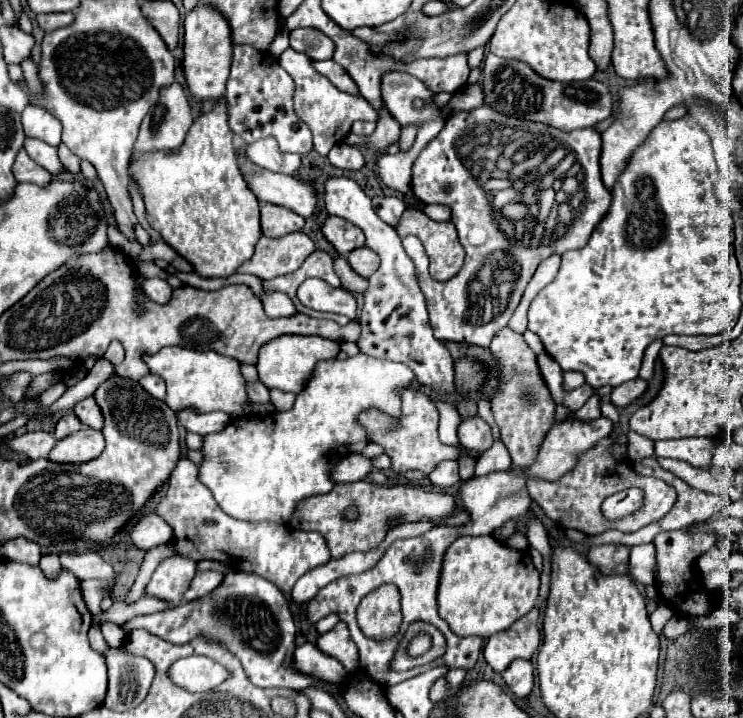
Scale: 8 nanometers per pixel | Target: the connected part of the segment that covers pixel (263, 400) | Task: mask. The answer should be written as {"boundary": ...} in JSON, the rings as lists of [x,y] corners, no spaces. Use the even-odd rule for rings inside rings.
{"boundary":[[[256,382],[256,384],[246,384],[248,386],[248,396],[252,402],[256,404],[268,404],[270,402],[270,394],[268,394],[268,388],[262,384],[262,382]]]}

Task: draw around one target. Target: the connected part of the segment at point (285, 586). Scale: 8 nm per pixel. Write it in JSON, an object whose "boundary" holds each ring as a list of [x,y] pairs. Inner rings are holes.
{"boundary":[[[182,458],[174,468],[166,486],[166,496],[156,506],[156,512],[174,528],[172,544],[176,554],[196,562],[216,560],[234,570],[260,574],[282,592],[290,592],[302,574],[330,560],[326,540],[316,532],[288,530],[278,522],[244,522],[222,512],[212,492],[200,482],[198,466],[188,458]]]}

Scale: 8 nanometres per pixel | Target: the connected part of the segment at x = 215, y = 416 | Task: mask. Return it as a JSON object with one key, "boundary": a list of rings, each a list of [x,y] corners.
{"boundary":[[[182,410],[182,412],[178,412],[178,418],[188,432],[196,432],[196,434],[202,434],[202,436],[224,430],[230,422],[230,416],[224,414],[224,412],[196,414],[194,410]]]}

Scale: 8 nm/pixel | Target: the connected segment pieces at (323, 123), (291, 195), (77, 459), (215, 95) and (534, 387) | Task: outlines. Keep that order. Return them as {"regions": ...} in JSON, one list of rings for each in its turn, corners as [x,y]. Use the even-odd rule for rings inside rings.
{"regions":[[[[288,48],[280,58],[278,58],[280,66],[292,76],[294,84],[296,84],[296,92],[294,92],[294,110],[296,116],[308,124],[312,136],[314,136],[314,150],[322,156],[326,156],[332,146],[336,146],[340,142],[340,134],[350,132],[352,122],[356,120],[368,120],[368,122],[378,122],[378,110],[374,110],[364,98],[360,96],[350,96],[342,90],[338,90],[326,76],[318,74],[312,66],[312,60],[302,54],[296,52],[292,48]]],[[[252,162],[242,164],[242,174],[260,202],[290,208],[304,218],[314,216],[318,196],[312,182],[304,182],[294,176],[276,176]]],[[[82,428],[80,432],[56,442],[48,460],[58,464],[82,464],[98,458],[104,450],[104,436],[98,430]]],[[[198,4],[184,18],[184,74],[186,84],[192,96],[202,102],[206,98],[218,100],[226,92],[226,82],[230,74],[230,54],[232,54],[232,38],[230,26],[214,6]]],[[[502,328],[492,344],[490,352],[500,362],[500,374],[504,380],[500,380],[498,396],[492,398],[492,414],[496,420],[496,426],[500,430],[502,442],[510,450],[512,462],[518,468],[528,468],[534,464],[540,444],[552,424],[556,422],[556,402],[540,374],[540,368],[536,364],[536,354],[530,350],[530,346],[524,342],[522,334],[512,332],[510,328]]]]}

